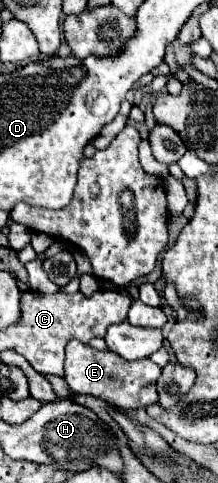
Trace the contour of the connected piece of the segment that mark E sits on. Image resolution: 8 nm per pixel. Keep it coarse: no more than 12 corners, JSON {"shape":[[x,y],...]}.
{"shape":[[67,343],[65,383],[125,411],[159,401],[161,367]]}

